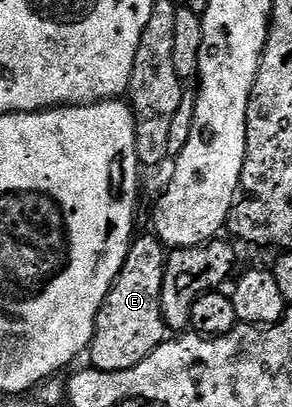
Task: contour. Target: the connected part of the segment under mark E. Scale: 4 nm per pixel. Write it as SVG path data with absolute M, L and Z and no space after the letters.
M141 236L131 243L124 258L124 266L114 279L108 298L104 298L102 309L94 323L88 357L90 356L89 363L101 372L132 370L168 338L160 302L168 252L157 236Z

